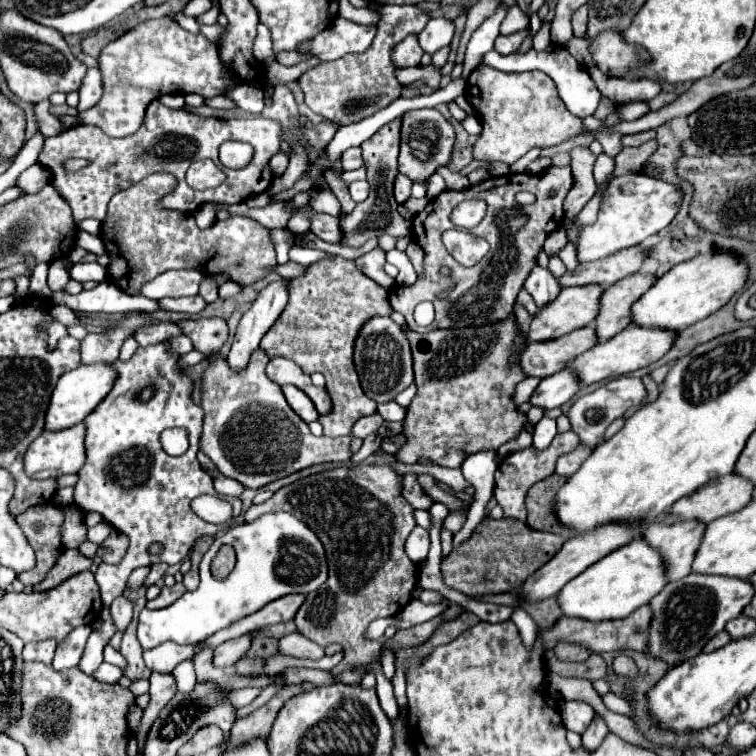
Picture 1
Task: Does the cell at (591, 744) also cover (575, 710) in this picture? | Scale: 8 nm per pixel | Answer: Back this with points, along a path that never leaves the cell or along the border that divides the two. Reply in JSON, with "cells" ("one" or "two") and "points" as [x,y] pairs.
{"cells":"two","points":[[581,735],[588,729],[588,726],[592,723],[592,720],[594,719],[594,716],[596,714]]}

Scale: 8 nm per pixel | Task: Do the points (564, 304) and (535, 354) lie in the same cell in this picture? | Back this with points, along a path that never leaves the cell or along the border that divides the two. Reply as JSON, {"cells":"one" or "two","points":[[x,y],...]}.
{"cells":"two","points":[[527,343],[555,340],[578,328],[594,325]]}

